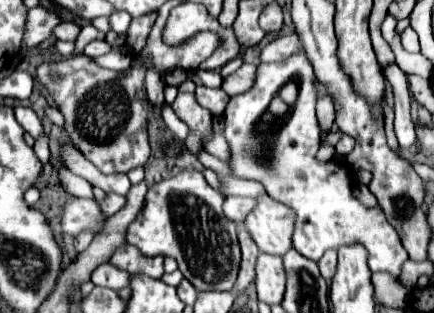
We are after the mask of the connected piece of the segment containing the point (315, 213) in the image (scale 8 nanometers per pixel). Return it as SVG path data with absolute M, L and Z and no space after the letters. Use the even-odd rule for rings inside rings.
M304 50L284 62L260 64L256 84L252 90L230 98L224 120L224 136L232 148L230 166L234 176L262 182L268 196L290 206L296 212L292 242L302 256L318 262L330 248L338 250L344 244L360 242L370 254L368 266L372 272L388 272L392 276L400 276L408 254L400 244L394 228L386 222L382 208L366 208L354 198L346 164L316 160L316 152L320 148L320 126L316 120L314 70L310 68ZM290 80L298 84L298 100L290 108L288 116L282 122L276 122L270 116L268 106L278 90Z

